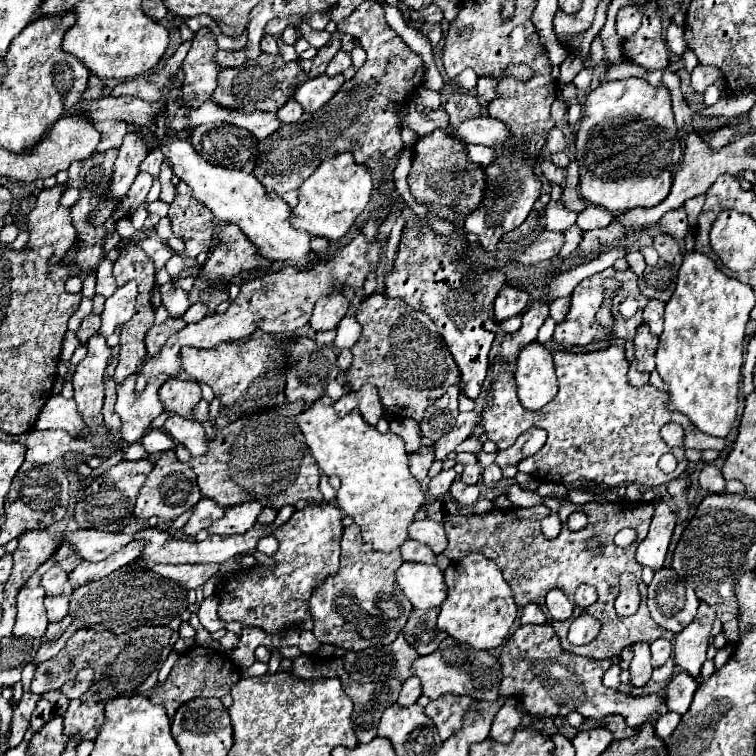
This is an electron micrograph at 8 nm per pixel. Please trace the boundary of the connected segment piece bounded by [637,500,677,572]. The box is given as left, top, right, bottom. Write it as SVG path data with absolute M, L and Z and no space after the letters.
M655 500L653 506L655 506L655 516L653 516L647 538L639 542L637 562L641 566L651 568L653 572L659 572L665 564L665 556L669 550L669 542L673 536L677 516L673 514L671 504L667 500Z

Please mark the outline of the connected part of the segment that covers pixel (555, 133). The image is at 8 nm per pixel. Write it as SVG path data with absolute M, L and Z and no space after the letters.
M561 128L549 130L549 134L547 134L547 148L549 148L549 152L551 154L561 152L561 150L565 150L565 146L567 146L567 140L565 140Z

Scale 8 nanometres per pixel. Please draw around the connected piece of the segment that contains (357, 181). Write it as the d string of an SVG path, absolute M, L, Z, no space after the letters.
M351 152L323 160L313 176L299 188L299 204L291 212L291 224L297 230L307 230L311 236L339 240L349 232L355 218L365 210L371 198L373 182L367 166L355 162Z

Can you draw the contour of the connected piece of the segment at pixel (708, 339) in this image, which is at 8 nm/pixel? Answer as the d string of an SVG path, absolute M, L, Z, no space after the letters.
M687 252L677 276L677 288L665 308L665 330L655 354L657 372L669 386L669 410L677 410L705 434L729 436L737 408L745 350L745 324L755 306L747 284L725 276L715 262L699 252Z

